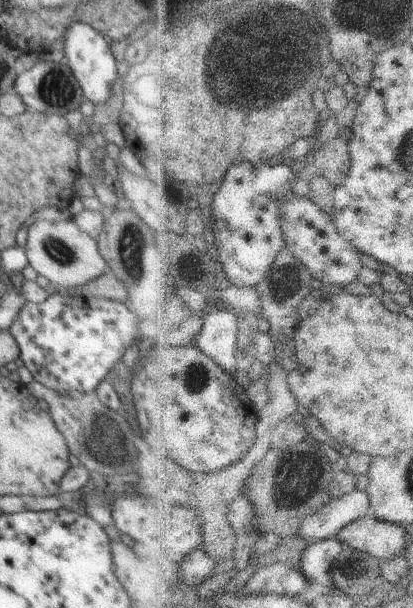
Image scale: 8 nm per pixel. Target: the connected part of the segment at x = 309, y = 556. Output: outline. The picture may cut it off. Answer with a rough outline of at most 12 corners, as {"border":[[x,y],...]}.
{"border":[[336,537],[299,551],[301,571],[337,591],[331,569],[345,545]]}

